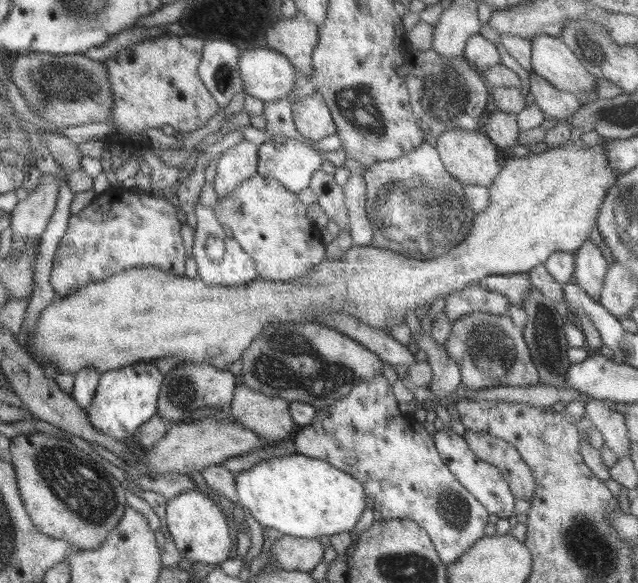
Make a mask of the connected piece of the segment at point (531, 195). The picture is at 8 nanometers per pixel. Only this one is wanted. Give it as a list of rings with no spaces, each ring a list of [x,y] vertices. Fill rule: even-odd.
[[[604,140],[600,141],[595,147],[586,147],[581,141],[577,143],[569,141],[566,145],[556,148],[549,147],[544,152],[538,154],[531,152],[527,156],[521,158],[514,157],[508,160],[504,168],[501,168],[500,174],[496,176],[495,182],[491,184],[491,186],[488,186],[489,206],[473,220],[471,231],[469,231],[467,238],[465,238],[459,246],[451,248],[447,251],[447,254],[443,254],[443,256],[437,256],[431,259],[415,258],[385,248],[354,244],[349,248],[348,252],[343,254],[343,258],[341,258],[339,262],[325,260],[325,262],[317,264],[317,267],[313,268],[313,271],[309,272],[305,278],[299,278],[299,280],[293,280],[293,282],[279,282],[269,281],[258,277],[250,284],[237,287],[207,285],[205,281],[202,281],[198,277],[189,278],[187,276],[175,276],[175,274],[167,272],[165,269],[155,267],[128,269],[127,271],[121,271],[115,275],[111,275],[108,279],[97,281],[96,283],[85,284],[84,287],[77,288],[75,292],[69,294],[66,298],[61,297],[51,302],[49,306],[43,308],[42,312],[40,312],[38,320],[32,329],[32,334],[24,341],[21,339],[21,336],[18,336],[18,340],[30,353],[39,354],[39,356],[43,358],[45,365],[49,364],[51,367],[58,369],[60,373],[66,372],[71,373],[71,375],[77,375],[81,369],[94,369],[103,374],[108,371],[130,368],[136,363],[145,363],[161,358],[179,358],[182,363],[209,364],[223,370],[244,356],[244,352],[251,346],[253,340],[261,335],[265,326],[270,326],[270,324],[306,324],[307,322],[317,324],[318,317],[314,314],[314,306],[317,305],[325,306],[328,310],[333,310],[334,312],[345,312],[364,324],[369,324],[383,331],[390,331],[394,326],[403,325],[409,312],[421,315],[431,307],[437,298],[446,297],[469,285],[478,284],[479,280],[483,279],[484,276],[528,273],[531,269],[537,267],[537,265],[547,262],[548,256],[552,255],[554,252],[574,253],[580,250],[580,247],[583,246],[588,238],[590,231],[596,227],[597,216],[600,216],[601,204],[604,204],[605,196],[608,196],[608,191],[613,187],[613,184],[617,182],[617,176],[621,173],[615,171],[615,169],[609,165],[609,157],[605,155],[605,145],[603,145],[603,141]]]

